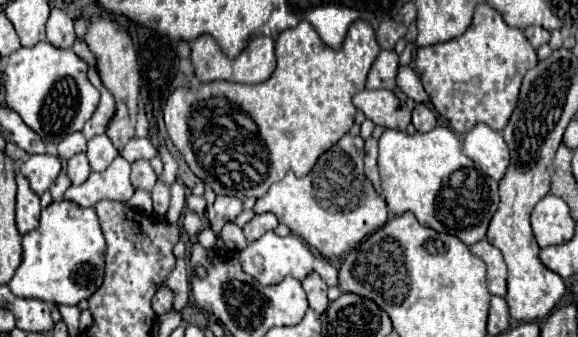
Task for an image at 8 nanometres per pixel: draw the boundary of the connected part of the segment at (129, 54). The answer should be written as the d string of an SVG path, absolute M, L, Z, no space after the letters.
M105 18L91 20L87 28L85 42L89 50L97 58L99 78L103 86L113 94L115 98L115 116L111 118L111 124L107 126L107 136L115 144L117 150L123 150L123 146L135 136L135 120L137 120L137 98L139 98L139 64L137 64L137 52L133 48L133 42L127 32L123 32L115 22Z

